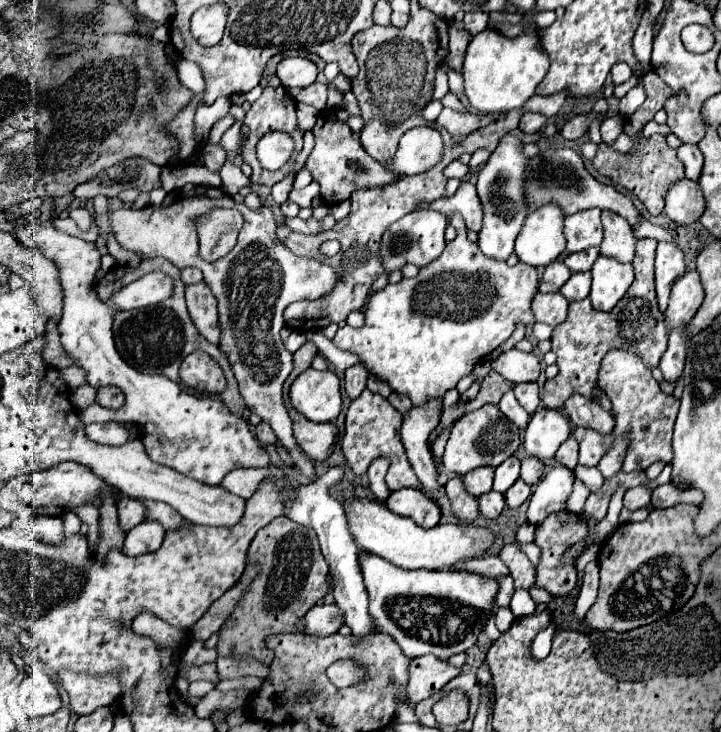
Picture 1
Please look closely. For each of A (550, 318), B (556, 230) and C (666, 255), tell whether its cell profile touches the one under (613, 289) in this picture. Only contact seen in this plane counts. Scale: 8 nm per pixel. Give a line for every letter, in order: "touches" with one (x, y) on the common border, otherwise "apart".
A: apart
B: apart
C: apart

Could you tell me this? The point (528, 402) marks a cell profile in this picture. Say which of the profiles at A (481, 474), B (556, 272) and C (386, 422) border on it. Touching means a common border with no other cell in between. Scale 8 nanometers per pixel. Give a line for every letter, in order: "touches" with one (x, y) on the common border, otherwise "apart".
A: apart
B: apart
C: apart

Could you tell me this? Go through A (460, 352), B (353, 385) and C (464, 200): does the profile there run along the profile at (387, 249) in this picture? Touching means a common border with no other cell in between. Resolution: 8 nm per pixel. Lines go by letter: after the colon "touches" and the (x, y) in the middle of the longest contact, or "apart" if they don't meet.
A: touches (436, 258)
B: apart
C: touches (435, 210)

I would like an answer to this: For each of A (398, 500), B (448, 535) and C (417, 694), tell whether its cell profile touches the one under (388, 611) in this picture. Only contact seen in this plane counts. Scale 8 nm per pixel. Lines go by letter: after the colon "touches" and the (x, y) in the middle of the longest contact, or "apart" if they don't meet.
A: apart
B: touches (402, 567)
C: touches (432, 655)

